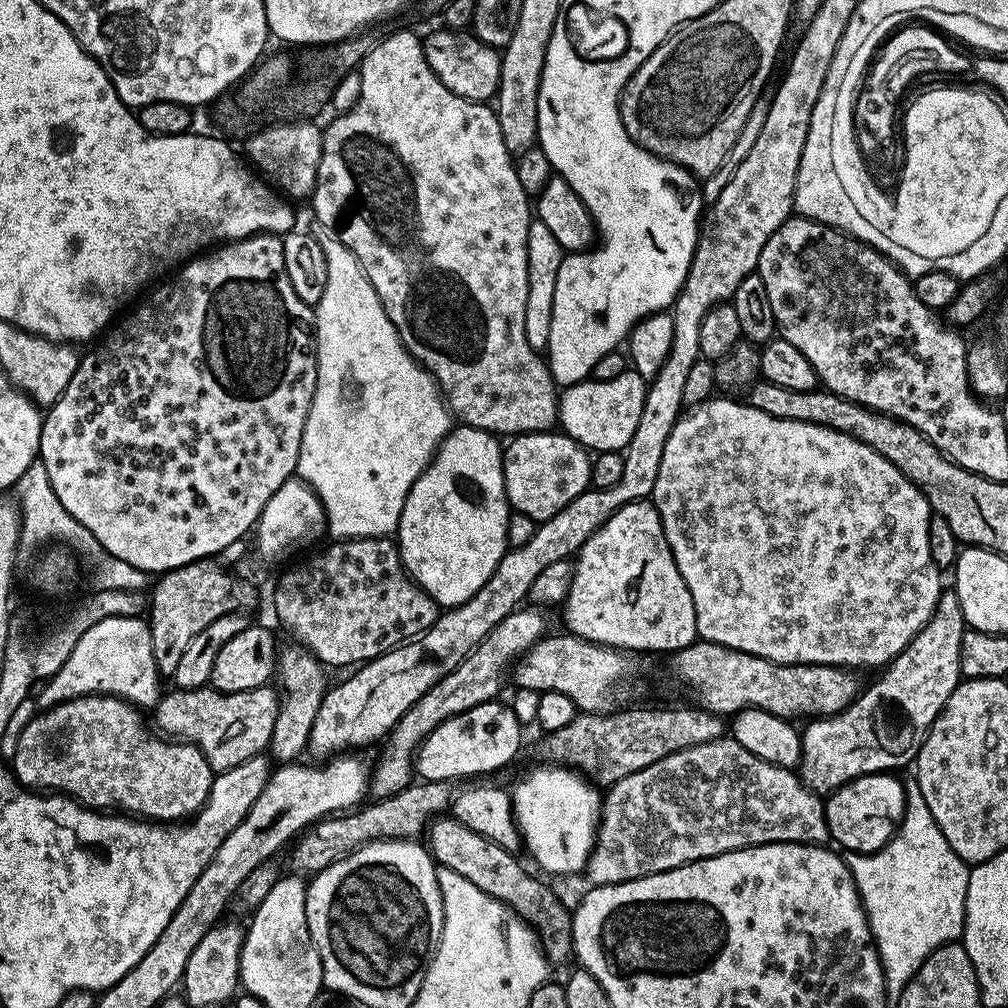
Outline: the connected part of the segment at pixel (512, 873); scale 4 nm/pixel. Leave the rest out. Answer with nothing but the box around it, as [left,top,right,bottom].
[426,818,573,966]

